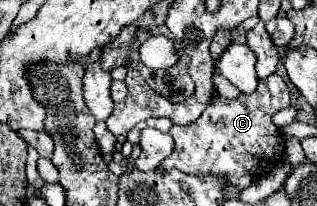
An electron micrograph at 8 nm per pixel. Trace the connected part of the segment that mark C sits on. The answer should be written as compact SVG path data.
M278 73L260 79L258 89L250 95L242 93L238 99L214 97L194 123L170 129L176 147L162 161L160 171L180 169L198 177L226 177L228 185L246 189L258 173L264 173L270 165L278 165L284 157L284 137L272 123L272 115L284 107L290 107L290 91Z

